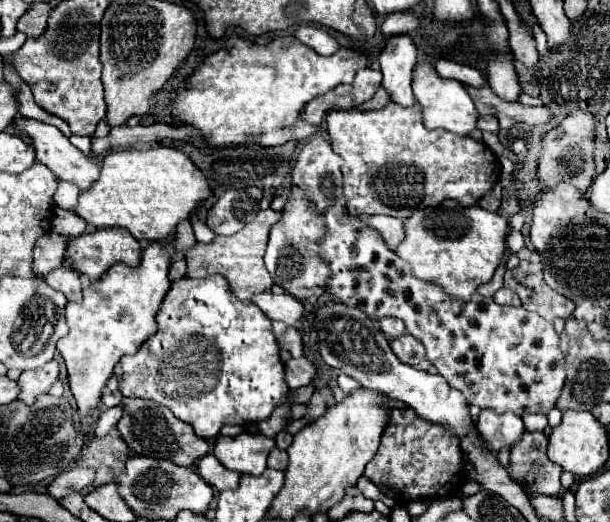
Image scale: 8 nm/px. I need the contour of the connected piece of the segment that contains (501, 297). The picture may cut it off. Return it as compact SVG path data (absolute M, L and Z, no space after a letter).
M500 288L496 294L494 294L494 302L496 304L502 304L502 306L520 306L520 298L516 292L508 290L508 288Z

